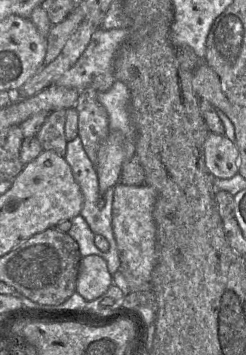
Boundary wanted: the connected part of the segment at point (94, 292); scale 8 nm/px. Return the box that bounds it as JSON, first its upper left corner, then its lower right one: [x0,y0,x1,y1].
[76,255,112,301]

